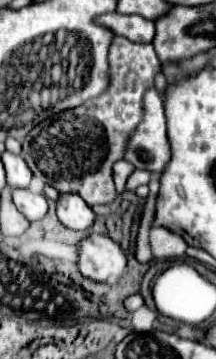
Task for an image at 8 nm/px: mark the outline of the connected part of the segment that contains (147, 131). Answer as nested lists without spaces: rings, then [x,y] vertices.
[[[153,86],[145,92],[145,116],[133,136],[129,136],[129,146],[123,156],[135,168],[163,172],[169,162],[169,140],[163,112],[163,100]]]

